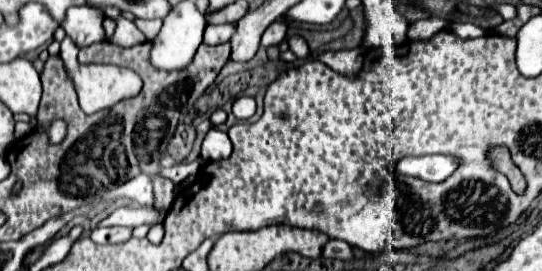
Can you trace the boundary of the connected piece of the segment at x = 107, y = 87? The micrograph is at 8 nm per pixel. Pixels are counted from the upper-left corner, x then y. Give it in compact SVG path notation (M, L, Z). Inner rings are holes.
M65 36L65 40L61 42L61 58L67 66L67 72L71 74L73 82L75 82L79 106L83 108L83 112L93 114L103 108L111 108L115 102L119 102L123 98L133 98L135 94L139 94L141 78L135 72L91 72L89 66L83 66L77 62L77 52L79 52L77 44L69 36Z

